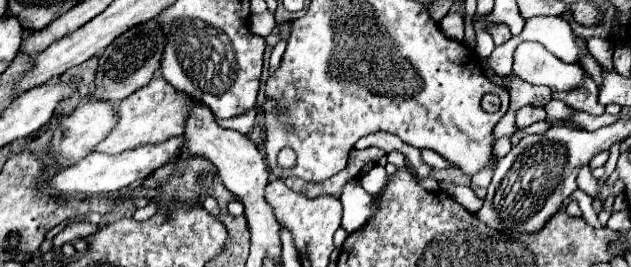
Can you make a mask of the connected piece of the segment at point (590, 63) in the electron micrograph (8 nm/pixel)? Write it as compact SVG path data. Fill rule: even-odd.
M577 37L577 43L581 48L581 62L580 64L583 66L585 71L593 78L598 88L601 87L602 84L602 68L598 64L598 62L593 58L591 54L589 54L587 50L587 43L580 37Z

